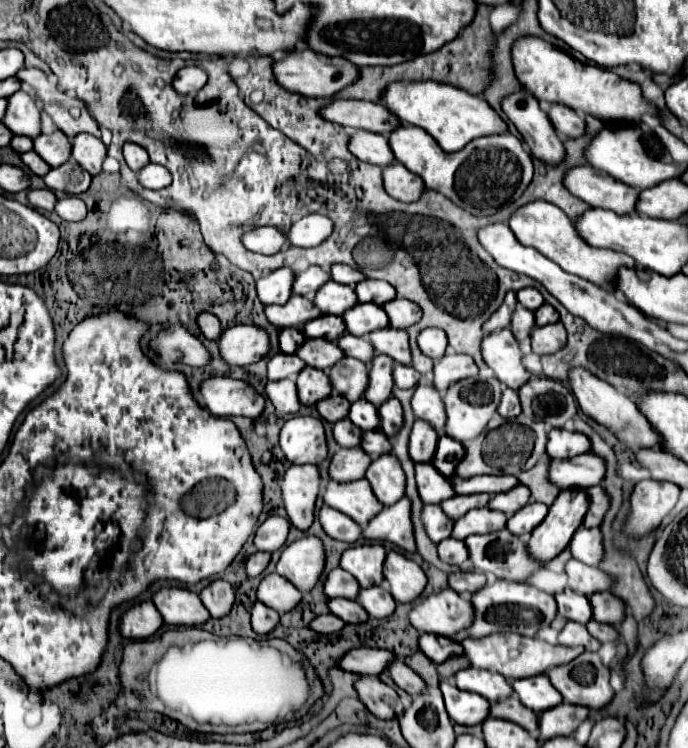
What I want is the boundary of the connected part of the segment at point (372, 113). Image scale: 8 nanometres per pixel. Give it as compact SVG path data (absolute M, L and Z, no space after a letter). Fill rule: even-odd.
M333 99L331 103L319 109L319 115L325 121L351 127L351 129L365 129L371 133L385 133L389 135L401 123L385 109L381 103L371 101L349 101L349 99Z

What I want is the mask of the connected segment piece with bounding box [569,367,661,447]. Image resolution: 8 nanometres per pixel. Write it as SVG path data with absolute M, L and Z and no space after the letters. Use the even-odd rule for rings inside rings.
M571 367L569 369L569 385L571 385L571 391L575 393L583 413L589 415L591 419L595 419L597 423L613 429L621 441L637 443L639 447L655 447L661 441L657 437L657 433L651 429L651 425L647 423L647 419L641 415L641 411L637 409L633 399L629 395L619 393L613 385L597 379L591 371L585 371L581 367Z

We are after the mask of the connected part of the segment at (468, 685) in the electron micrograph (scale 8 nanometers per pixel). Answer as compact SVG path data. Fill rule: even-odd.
M461 669L451 679L461 691L471 691L481 697L485 697L489 703L495 703L497 699L505 699L513 693L511 685L497 675L495 671L481 671L481 669Z

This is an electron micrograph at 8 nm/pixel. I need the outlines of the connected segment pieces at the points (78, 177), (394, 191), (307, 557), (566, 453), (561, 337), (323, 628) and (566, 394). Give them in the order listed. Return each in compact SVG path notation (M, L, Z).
M69 159L65 161L61 167L55 167L51 169L45 177L43 177L47 189L53 189L53 191L63 191L67 195L77 195L77 193L83 193L87 191L89 183L91 183L91 175L79 167L77 161Z
M393 161L383 169L383 185L391 197L405 203L413 203L415 199L419 199L425 189L423 179L407 171L399 161Z
M307 535L283 547L281 559L277 561L277 573L289 579L301 593L307 593L317 583L323 563L323 543L317 537Z
M551 429L549 443L545 449L551 459L571 459L575 455L589 451L589 439L581 433L575 433L575 431Z
M551 323L545 327L535 327L531 331L531 345L533 351L539 355L549 355L559 351L567 343L567 333L563 323Z
M327 613L327 615L319 615L319 617L315 617L311 623L309 623L309 627L313 629L313 631L317 631L317 633L335 633L335 631L339 631L339 629L343 629L343 621L341 619L337 619L335 615L331 615L331 613Z
M531 377L517 389L517 395L523 415L533 421L551 421L551 427L563 427L577 413L573 393L561 381L549 377Z

